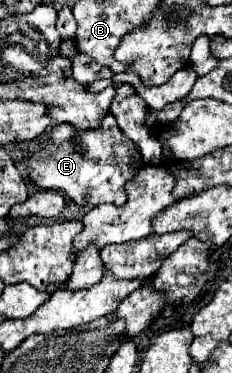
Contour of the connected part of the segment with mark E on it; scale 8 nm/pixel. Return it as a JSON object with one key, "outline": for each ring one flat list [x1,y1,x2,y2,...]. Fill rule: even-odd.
{"outline":[[113,114,103,118,101,126,95,130,79,132,71,126,57,126,49,132,49,140,43,154,33,154,23,162,31,170,31,180,47,190,57,190,69,196,75,204,115,204,123,206,127,202,125,184,131,182,143,168,141,154,129,138,121,132]]}

